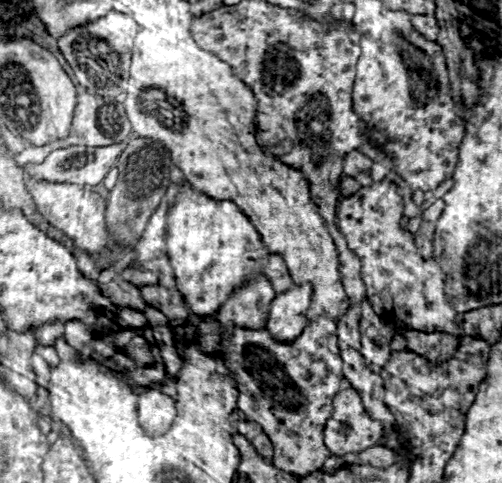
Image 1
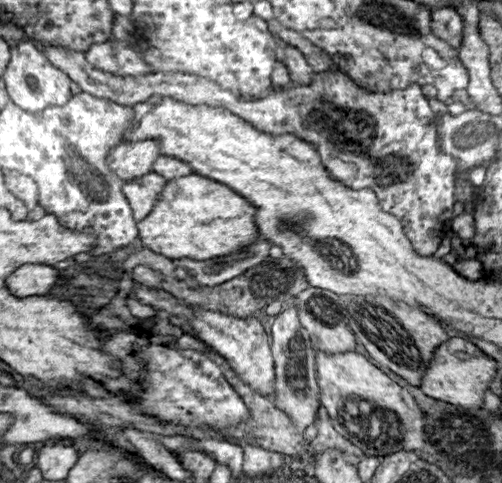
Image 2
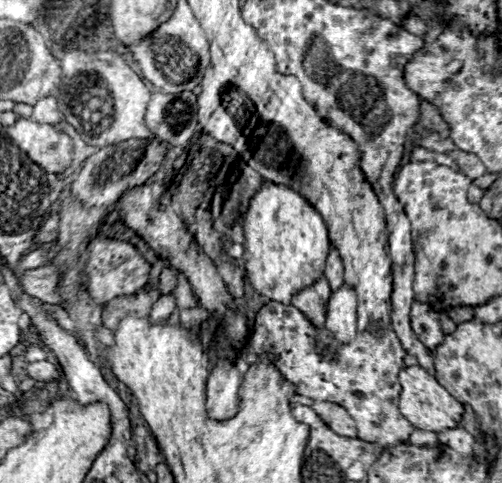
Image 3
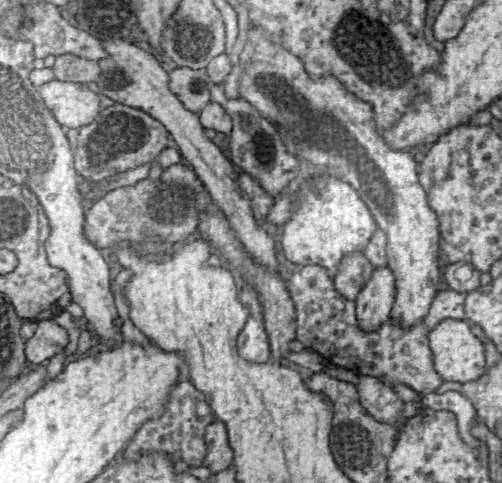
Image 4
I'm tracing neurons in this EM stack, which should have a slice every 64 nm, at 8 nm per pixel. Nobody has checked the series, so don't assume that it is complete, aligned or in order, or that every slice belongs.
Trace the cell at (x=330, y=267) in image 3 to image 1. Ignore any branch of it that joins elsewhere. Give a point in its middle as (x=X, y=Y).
(x=277, y=272)

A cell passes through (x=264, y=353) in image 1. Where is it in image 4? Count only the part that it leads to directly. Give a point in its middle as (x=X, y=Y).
(x=326, y=321)

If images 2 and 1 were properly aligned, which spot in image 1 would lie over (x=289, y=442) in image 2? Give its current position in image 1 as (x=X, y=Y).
(x=1, y=186)

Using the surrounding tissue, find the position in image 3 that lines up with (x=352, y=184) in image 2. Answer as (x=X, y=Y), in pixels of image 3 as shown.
(x=309, y=97)

